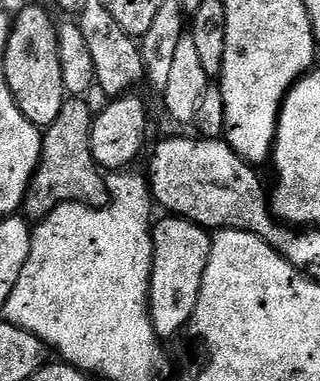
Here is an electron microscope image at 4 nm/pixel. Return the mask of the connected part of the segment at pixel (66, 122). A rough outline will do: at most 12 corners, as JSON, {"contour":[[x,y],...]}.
{"contour":[[67,97],[45,127],[21,213],[37,224],[65,202],[110,203],[92,156],[95,111]]}

